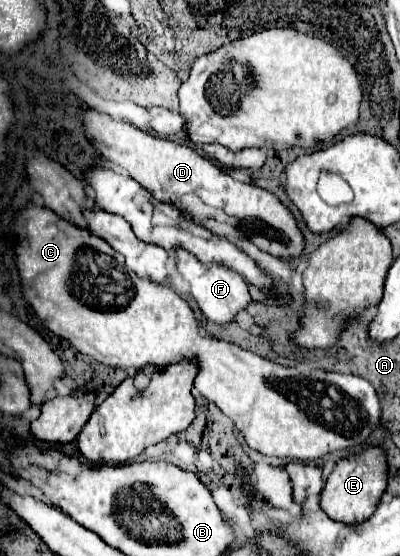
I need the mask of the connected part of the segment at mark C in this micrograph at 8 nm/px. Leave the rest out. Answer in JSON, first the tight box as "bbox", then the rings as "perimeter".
{"bbox":[16,205,382,463],"perimeter":[[[28,205],[20,215],[20,219],[24,219],[24,225],[28,223],[28,249],[16,249],[16,263],[20,269],[26,301],[34,307],[42,323],[52,333],[68,339],[80,353],[96,359],[102,365],[118,369],[134,367],[138,371],[142,371],[146,365],[164,369],[180,361],[196,361],[198,373],[194,377],[194,389],[202,397],[212,401],[216,407],[220,407],[220,411],[238,425],[250,449],[270,457],[286,457],[292,461],[310,463],[328,453],[348,451],[366,443],[372,431],[380,427],[382,407],[376,391],[366,379],[336,371],[282,367],[234,343],[200,333],[200,325],[190,305],[170,287],[166,287],[170,277],[166,269],[168,251],[160,245],[138,239],[128,221],[118,215],[106,211],[92,211],[86,217],[88,229],[92,233],[70,225],[46,207],[34,209],[34,205]]]}

